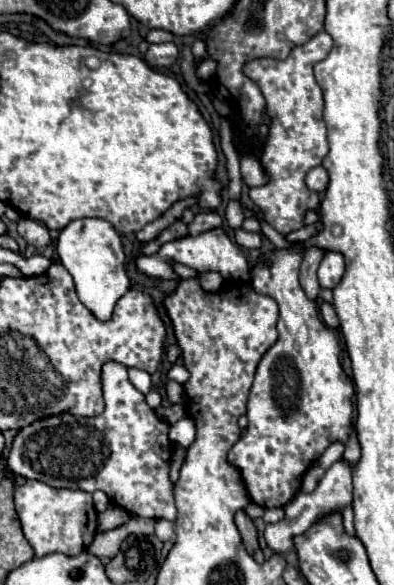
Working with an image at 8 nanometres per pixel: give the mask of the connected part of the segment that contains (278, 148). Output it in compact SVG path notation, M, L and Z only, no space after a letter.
M321 31L317 33L313 39L309 39L307 43L295 47L289 57L285 61L277 61L277 59L269 59L269 57L263 57L263 59L253 59L249 63L245 63L243 67L243 73L255 81L267 101L267 115L271 117L271 125L269 125L269 139L265 143L265 149L261 153L261 165L269 177L269 183L263 185L263 187L251 187L249 189L249 197L251 201L263 209L265 213L265 221L275 227L281 235L289 233L289 231L295 231L299 227L303 227L303 217L305 217L305 211L307 209L313 209L317 203L319 203L319 197L315 191L311 191L307 185L305 185L305 175L311 167L317 167L321 165L325 153L327 153L327 129L325 129L325 121L323 121L323 93L321 93L321 87L317 85L315 77L313 77L313 65L323 61L329 51L331 51L331 45L333 45L333 39Z

